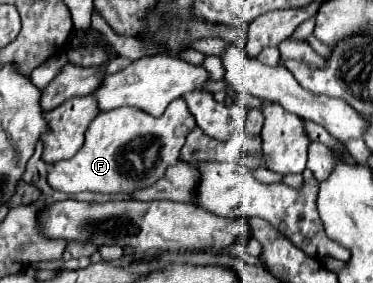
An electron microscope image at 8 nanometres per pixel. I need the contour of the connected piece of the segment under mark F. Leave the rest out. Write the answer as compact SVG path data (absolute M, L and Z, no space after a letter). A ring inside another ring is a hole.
M175 99L161 117L153 117L137 107L121 107L99 113L85 133L85 145L75 157L59 161L49 171L49 185L57 191L75 195L81 191L129 195L137 187L153 185L167 167L181 161L185 137L195 127L195 119L185 99Z

